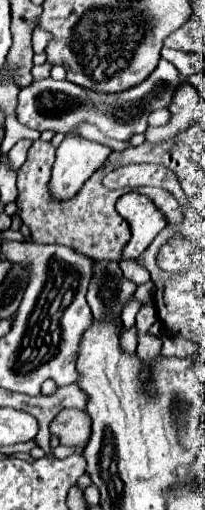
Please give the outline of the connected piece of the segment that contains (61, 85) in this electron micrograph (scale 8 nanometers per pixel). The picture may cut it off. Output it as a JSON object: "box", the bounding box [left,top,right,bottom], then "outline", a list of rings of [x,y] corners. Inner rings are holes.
{"box":[18,60,182,140],"outline":[[[160,60],[156,70],[138,86],[118,92],[118,94],[100,94],[92,90],[84,90],[68,80],[54,80],[44,78],[32,82],[28,88],[22,88],[18,94],[18,122],[34,128],[34,130],[54,130],[62,134],[74,132],[74,126],[78,122],[90,122],[96,124],[108,138],[116,140],[128,140],[134,134],[142,134],[148,128],[148,114],[156,108],[166,108],[174,90],[180,86],[182,78],[178,76],[178,70],[172,68],[172,64]]]}

